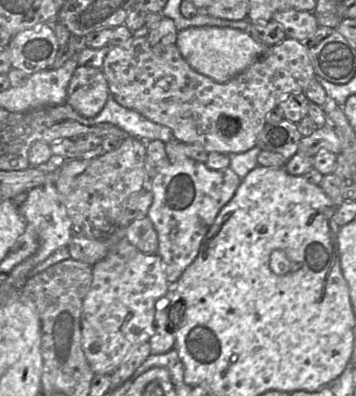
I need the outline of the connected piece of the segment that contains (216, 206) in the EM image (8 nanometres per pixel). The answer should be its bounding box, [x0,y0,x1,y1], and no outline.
[145,138,241,284]

